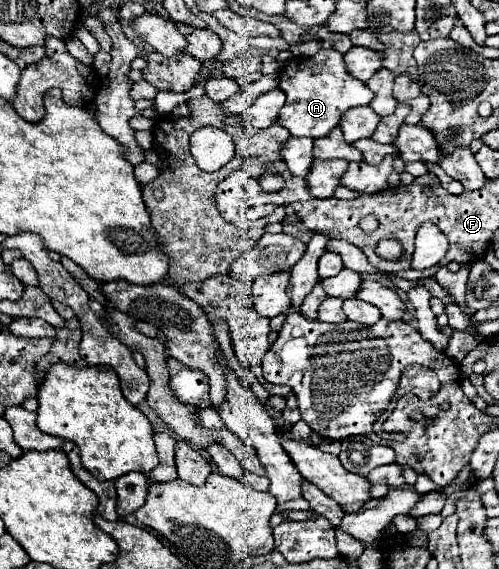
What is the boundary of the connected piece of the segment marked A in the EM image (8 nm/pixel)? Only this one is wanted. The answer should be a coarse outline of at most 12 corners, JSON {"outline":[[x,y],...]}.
{"outline":[[322,49],[280,71],[278,121],[326,137],[374,99],[344,55]]}

